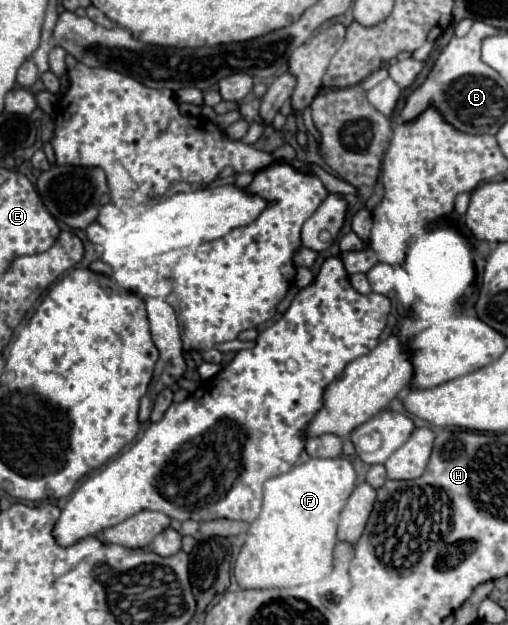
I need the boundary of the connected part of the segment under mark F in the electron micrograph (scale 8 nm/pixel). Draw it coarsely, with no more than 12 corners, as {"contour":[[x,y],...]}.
{"contour":[[299,454],[265,482],[235,562],[241,588],[333,568],[357,485],[349,457]]}

